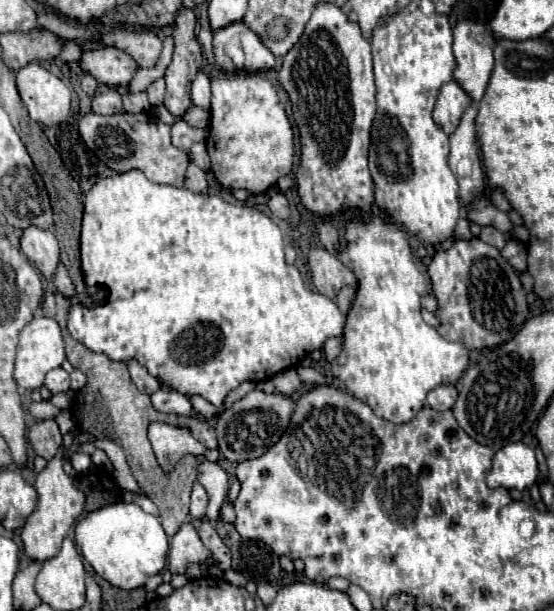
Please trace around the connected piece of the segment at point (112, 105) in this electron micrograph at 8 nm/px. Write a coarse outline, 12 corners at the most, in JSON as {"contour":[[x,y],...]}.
{"contour":[[117,89],[101,91],[93,97],[93,113],[123,113]]}

